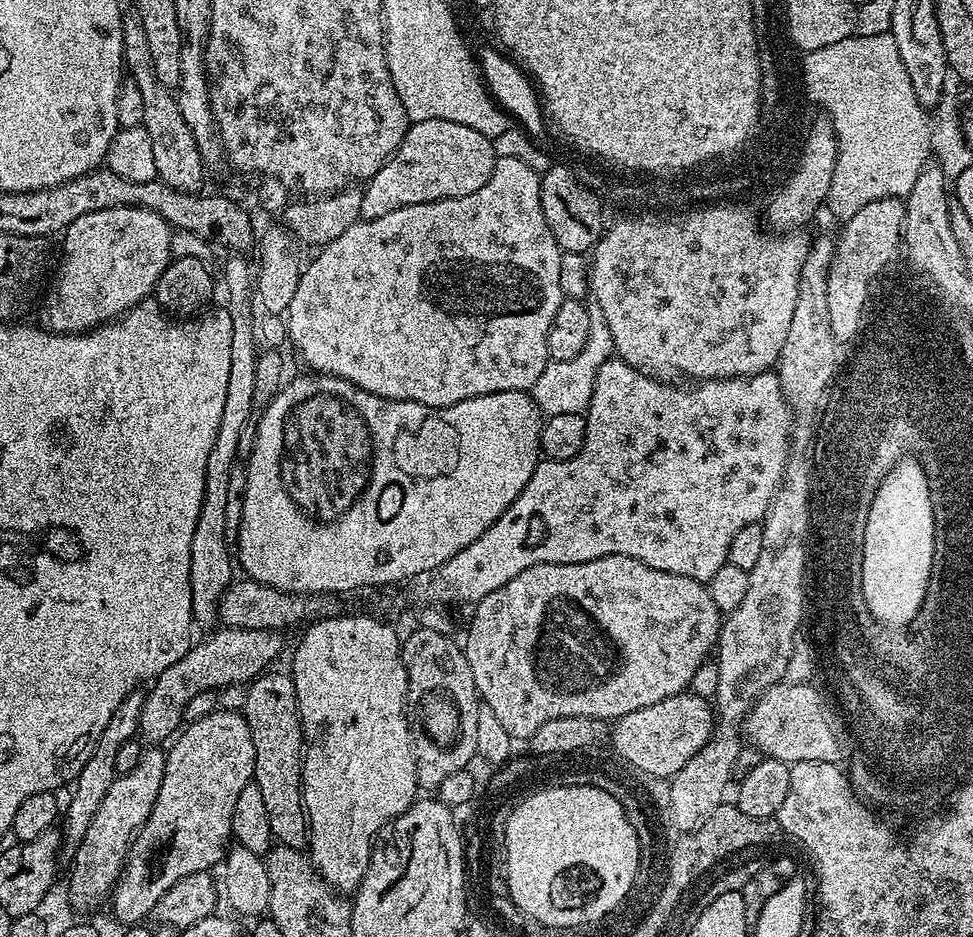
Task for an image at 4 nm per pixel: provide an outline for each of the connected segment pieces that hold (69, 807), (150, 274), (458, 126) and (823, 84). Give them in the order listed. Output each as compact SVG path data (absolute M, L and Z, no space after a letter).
M137 690L126 694L126 698L122 698L122 702L118 702L118 710L114 710L114 714L110 714L110 722L106 722L106 730L102 730L102 738L98 738L98 742L94 746L94 754L90 754L86 766L82 766L82 770L76 775L70 788L72 797L69 798L68 804L66 800L66 807L62 812L62 844L65 849L75 850L82 842L82 838L86 838L86 829L90 827L90 818L94 818L102 798L106 798L106 790L110 790L110 786L116 781L118 773L114 762L118 758L118 750L122 745L129 743L139 733L144 697L145 693Z
M122 206L121 208L107 208L106 210L94 210L94 214L82 214L82 218L74 218L70 226L64 229L62 239L64 239L64 253L60 256L60 265L56 268L56 281L52 284L52 289L43 297L44 316L48 319L47 327L56 334L83 334L91 332L93 328L99 328L101 324L107 324L130 311L135 304L141 304L142 301L149 299L155 293L156 283L162 276L163 271L174 259L172 252L172 235L174 229L171 224L167 224L161 216L149 208L131 208Z
M428 120L409 123L398 150L382 165L378 174L363 185L360 215L365 220L373 220L391 214L393 210L402 210L402 206L474 194L474 190L486 186L496 165L496 157L491 139L459 122Z
M889 33L842 38L842 42L822 46L822 50L816 50L812 59L808 60L806 73L816 106L823 109L836 131L840 153L834 166L830 200L837 221L849 220L862 210L862 206L866 206L866 202L887 196L907 197L910 186L914 186L914 178L918 178L922 166L929 163L934 148L934 131L932 120L928 117L931 116L929 109L922 107L914 96L910 77Z

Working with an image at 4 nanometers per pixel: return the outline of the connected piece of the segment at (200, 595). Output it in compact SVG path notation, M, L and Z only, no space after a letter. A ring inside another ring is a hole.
M244 254L229 255L224 264L224 288L228 291L226 310L232 319L232 337L230 338L230 378L226 381L226 402L222 406L222 418L218 422L218 434L214 436L214 446L210 448L210 458L206 458L206 486L202 494L202 510L198 514L198 526L194 526L194 538L190 541L190 598L192 599L192 622L197 629L212 630L220 624L220 599L234 579L234 556L230 551L230 539L226 534L226 497L229 493L230 470L238 461L238 442L242 430L253 423L257 408L254 404L254 374L258 357L258 324L252 321L252 300L254 304L254 268L248 265L248 256Z

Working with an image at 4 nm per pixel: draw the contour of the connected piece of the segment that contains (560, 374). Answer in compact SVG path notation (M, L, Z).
M596 303L588 304L590 314L590 338L586 338L586 346L575 358L565 360L549 360L542 370L538 382L530 389L530 395L536 405L540 407L545 417L554 414L587 413L590 398L594 394L594 380L598 378L598 370L606 366L606 362L613 359L616 347L614 338L610 338L610 326L606 326L606 318L602 318L602 310Z

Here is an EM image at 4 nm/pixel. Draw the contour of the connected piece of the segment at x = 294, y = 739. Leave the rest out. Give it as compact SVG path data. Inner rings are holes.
M265 671L247 685L246 704L242 709L250 734L254 738L256 775L254 783L262 790L262 803L270 817L270 830L281 844L303 849L308 842L310 825L304 811L302 791L302 753L304 731L300 725L298 698L294 682L287 671Z

